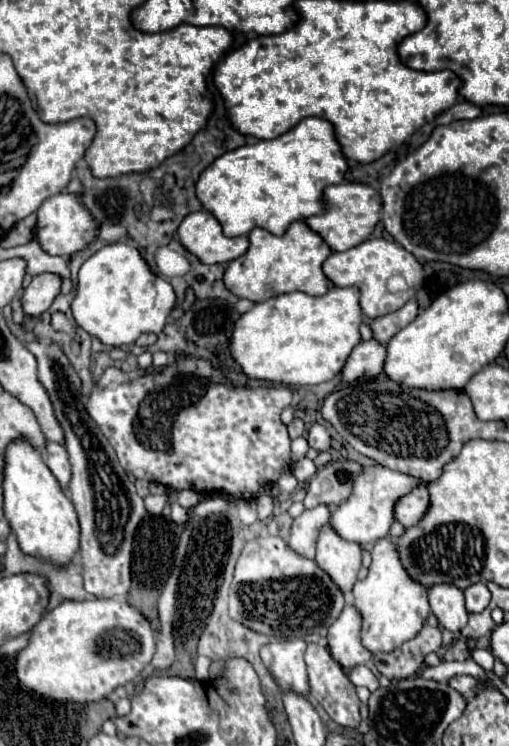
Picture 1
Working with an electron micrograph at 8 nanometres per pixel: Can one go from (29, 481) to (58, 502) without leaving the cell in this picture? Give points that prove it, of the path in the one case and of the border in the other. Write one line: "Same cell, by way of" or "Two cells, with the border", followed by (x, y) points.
Same cell, by way of (44, 492)

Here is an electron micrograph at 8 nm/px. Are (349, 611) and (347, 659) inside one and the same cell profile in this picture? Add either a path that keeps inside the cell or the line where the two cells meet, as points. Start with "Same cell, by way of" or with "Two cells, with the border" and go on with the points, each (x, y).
Same cell, by way of (350, 659)

